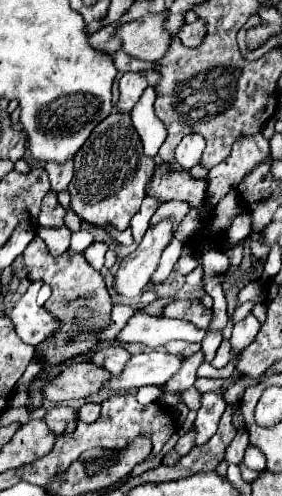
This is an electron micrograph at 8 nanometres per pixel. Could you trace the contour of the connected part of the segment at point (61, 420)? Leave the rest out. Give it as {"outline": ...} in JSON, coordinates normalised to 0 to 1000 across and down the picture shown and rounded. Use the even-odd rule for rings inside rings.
{"outline":[[[202,817],[202,821],[167,825],[167,833],[160,833],[152,849],[167,853],[167,861],[174,861],[174,869],[181,869],[181,873],[216,877],[216,873],[223,873],[223,865],[230,865],[230,857],[266,841],[266,833],[273,833],[273,829],[266,829],[259,821]]]}

